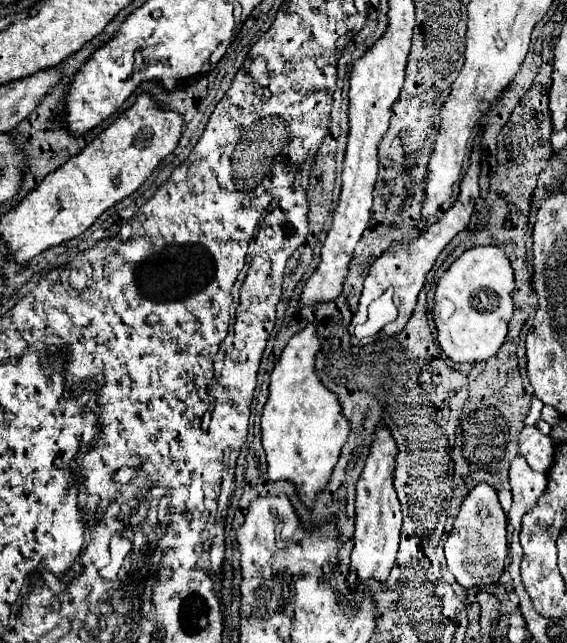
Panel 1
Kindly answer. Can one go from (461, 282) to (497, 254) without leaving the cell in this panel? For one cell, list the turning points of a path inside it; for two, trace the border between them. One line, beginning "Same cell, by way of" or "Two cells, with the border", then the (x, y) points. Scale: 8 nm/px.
Same cell, by way of (462, 283)

